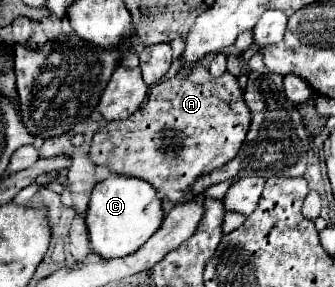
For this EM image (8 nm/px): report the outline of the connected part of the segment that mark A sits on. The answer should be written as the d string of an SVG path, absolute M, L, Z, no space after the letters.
M196 62L190 68L182 68L174 78L162 80L152 86L148 100L126 120L108 122L98 134L94 134L90 158L98 166L106 166L114 174L128 174L148 180L162 198L172 200L174 204L182 202L198 176L212 172L234 158L240 144L246 138L250 128L250 110L242 98L242 88L238 78L232 74L222 74L214 78L208 74L208 68L202 62Z

